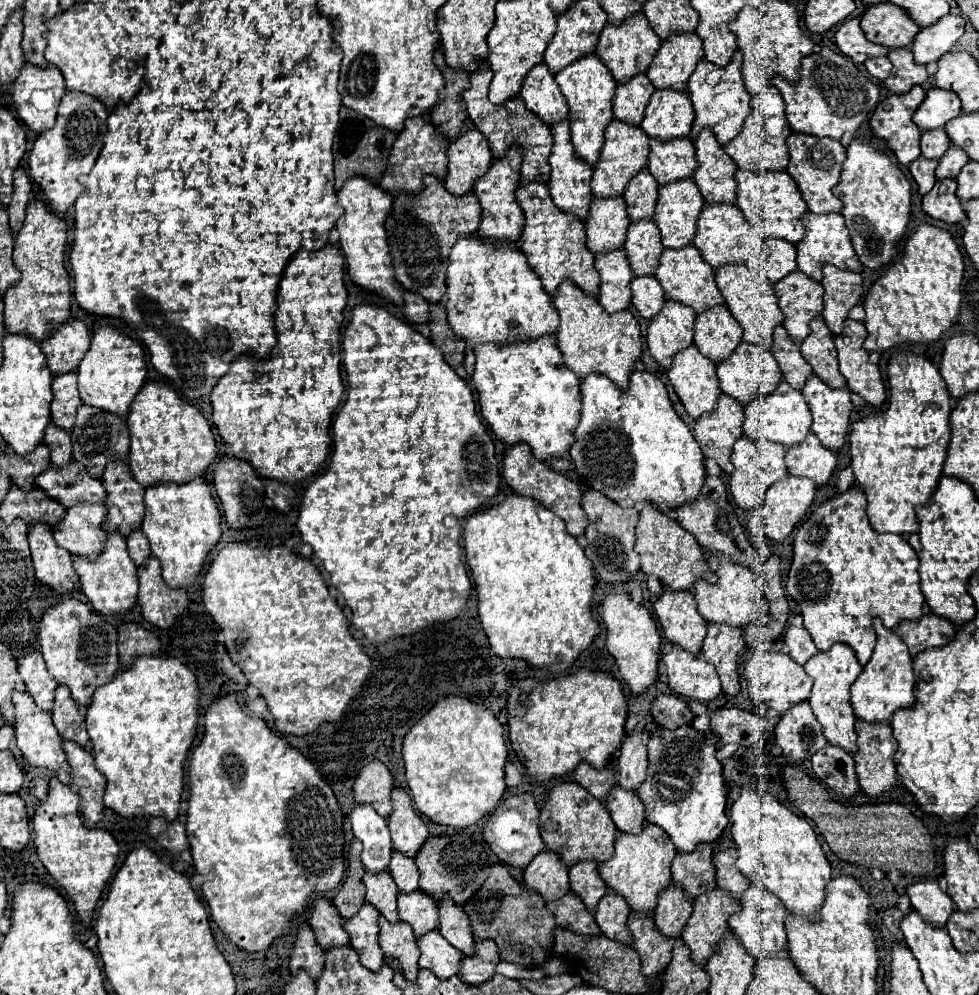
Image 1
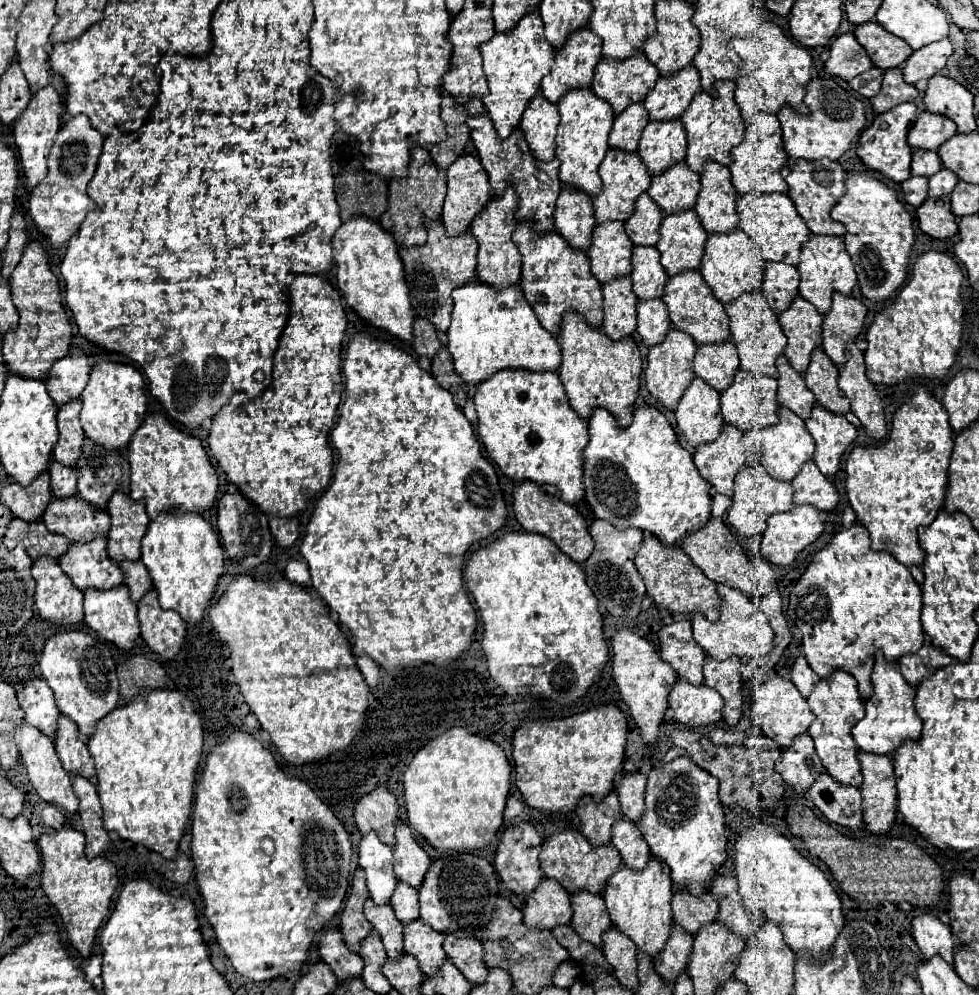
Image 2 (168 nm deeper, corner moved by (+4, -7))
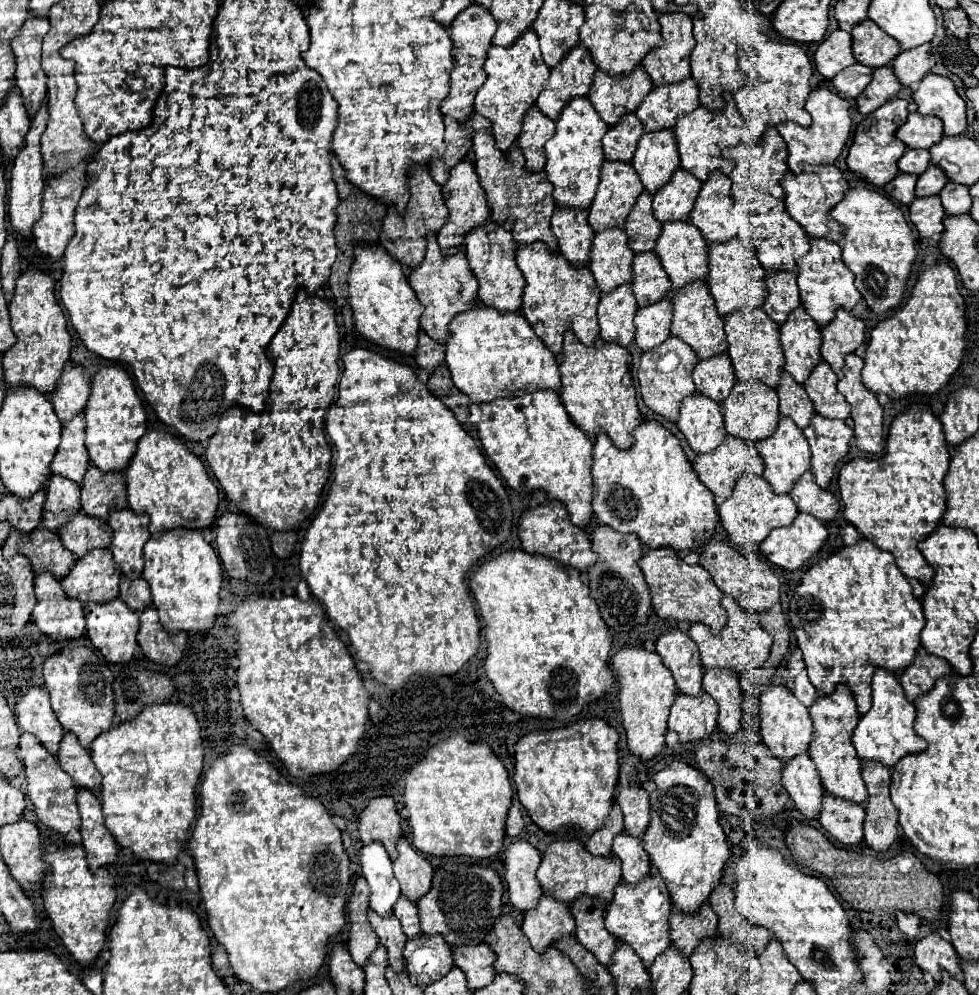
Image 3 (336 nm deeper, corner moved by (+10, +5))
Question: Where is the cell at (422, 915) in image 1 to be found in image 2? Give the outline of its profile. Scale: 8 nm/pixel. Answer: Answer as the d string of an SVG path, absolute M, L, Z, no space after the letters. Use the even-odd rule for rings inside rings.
M421 919L403 925L405 951L411 953L419 961L419 969L425 975L433 975L443 959L447 957L443 951L443 933L433 931Z

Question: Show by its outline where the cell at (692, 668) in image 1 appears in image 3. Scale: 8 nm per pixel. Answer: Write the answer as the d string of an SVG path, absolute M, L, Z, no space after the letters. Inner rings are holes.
M701 693L699 697L677 695L671 715L669 729L679 735L681 743L709 739L717 727L717 705L711 695Z

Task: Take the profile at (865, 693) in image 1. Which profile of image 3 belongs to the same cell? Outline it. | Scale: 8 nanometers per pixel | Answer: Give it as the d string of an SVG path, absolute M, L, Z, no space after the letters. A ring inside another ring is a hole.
M877 669L873 675L873 707L859 719L859 725L853 733L853 745L857 749L857 757L865 761L877 761L889 769L899 763L905 755L913 755L927 749L927 741L923 741L913 731L915 721L915 705L905 699L903 687L899 685L897 675L885 669Z

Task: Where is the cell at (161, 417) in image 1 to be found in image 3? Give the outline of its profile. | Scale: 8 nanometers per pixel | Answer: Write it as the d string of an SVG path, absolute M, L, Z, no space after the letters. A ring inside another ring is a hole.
M163 429L147 431L137 445L137 453L131 459L125 477L129 507L135 513L149 515L151 535L171 531L171 527L207 529L215 523L219 491L207 475L201 459L193 455L179 437Z

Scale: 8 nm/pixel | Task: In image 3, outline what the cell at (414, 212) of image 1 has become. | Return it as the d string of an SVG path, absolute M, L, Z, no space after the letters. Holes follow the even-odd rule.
M427 235L425 261L417 269L413 269L407 279L409 279L409 285L413 287L417 299L425 307L425 311L421 315L421 329L427 331L427 335L431 339L435 339L437 343L447 343L449 333L451 333L449 323L453 321L455 313L463 313L463 311L473 309L473 305L477 301L477 279L469 271L465 253L457 249L455 255L449 255L449 257L441 255L437 237Z

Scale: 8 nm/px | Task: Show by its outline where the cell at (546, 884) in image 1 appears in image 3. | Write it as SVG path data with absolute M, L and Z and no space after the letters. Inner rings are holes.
M543 895L539 905L525 913L521 929L531 947L539 953L545 953L561 937L575 935L575 919L567 905L555 901L551 895Z

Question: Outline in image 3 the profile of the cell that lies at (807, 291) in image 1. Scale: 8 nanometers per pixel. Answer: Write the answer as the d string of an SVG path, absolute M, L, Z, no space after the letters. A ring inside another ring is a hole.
M797 307L793 313L789 313L787 323L781 327L781 345L785 351L785 371L799 383L803 385L809 379L811 369L821 361L821 329L817 323L807 315L803 307Z

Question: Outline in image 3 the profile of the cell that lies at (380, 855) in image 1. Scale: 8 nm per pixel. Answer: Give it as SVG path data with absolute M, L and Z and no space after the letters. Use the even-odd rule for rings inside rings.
M369 843L361 849L361 867L371 887L371 909L377 915L393 915L393 905L401 897L401 891L389 855L381 843Z

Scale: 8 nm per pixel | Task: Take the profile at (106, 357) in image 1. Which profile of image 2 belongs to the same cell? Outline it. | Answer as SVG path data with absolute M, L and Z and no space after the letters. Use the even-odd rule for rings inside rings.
M101 361L91 369L89 383L81 395L81 401L81 425L85 435L111 451L125 451L131 435L143 423L147 413L143 375L129 363Z

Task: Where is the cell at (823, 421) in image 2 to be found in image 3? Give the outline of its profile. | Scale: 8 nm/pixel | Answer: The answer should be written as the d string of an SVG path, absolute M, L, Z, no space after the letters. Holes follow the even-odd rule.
M815 413L803 435L811 445L811 473L821 489L829 489L839 461L843 461L849 451L853 429L841 419L825 419Z

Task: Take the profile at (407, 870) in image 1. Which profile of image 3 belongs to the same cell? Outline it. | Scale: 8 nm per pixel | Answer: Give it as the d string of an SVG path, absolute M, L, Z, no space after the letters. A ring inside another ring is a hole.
M399 897L397 905L395 905L395 917L401 921L407 939L413 939L413 937L421 935L419 915L417 915L417 905L415 903L411 903L405 897Z

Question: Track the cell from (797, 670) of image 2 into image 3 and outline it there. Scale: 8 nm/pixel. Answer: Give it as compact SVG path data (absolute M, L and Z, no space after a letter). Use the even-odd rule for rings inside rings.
M805 671L795 679L795 683L793 683L793 693L795 693L795 697L797 697L805 707L811 707L811 705L815 703L817 691L815 691L815 687L811 685L811 681L809 681L809 677L807 677Z

